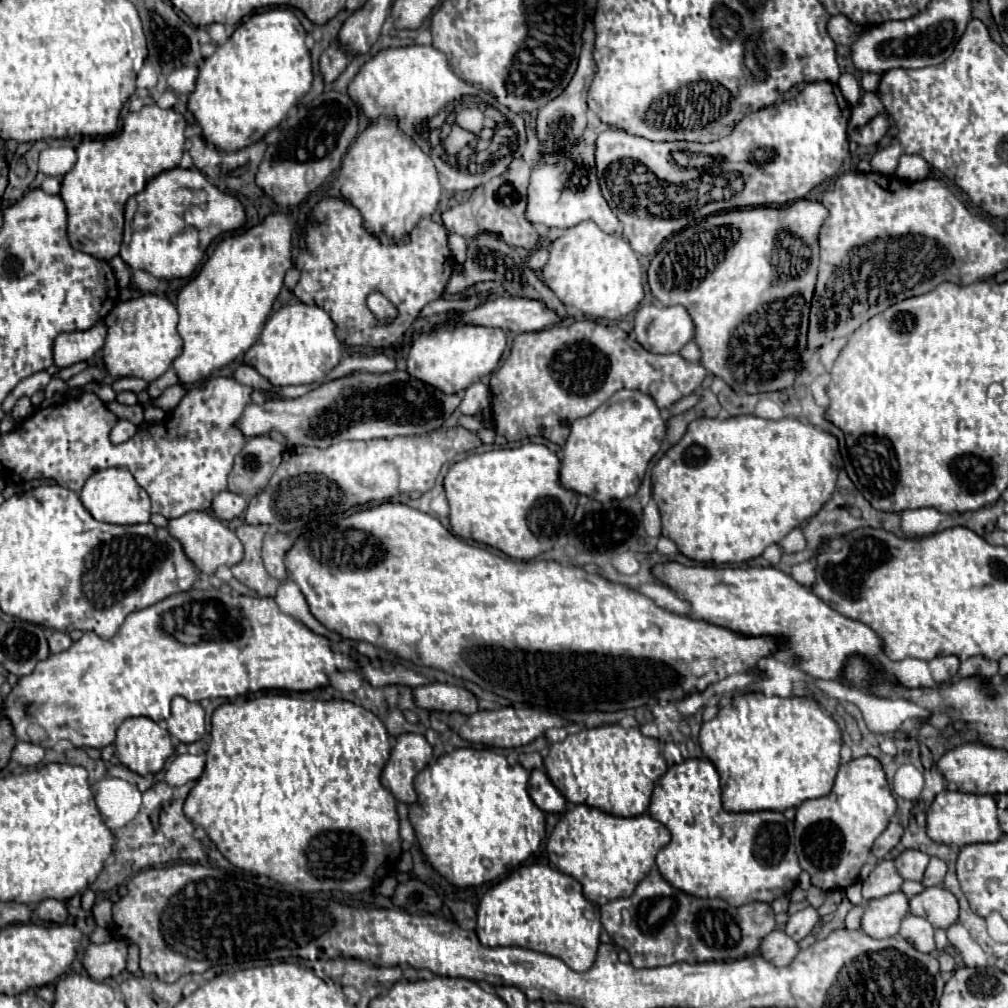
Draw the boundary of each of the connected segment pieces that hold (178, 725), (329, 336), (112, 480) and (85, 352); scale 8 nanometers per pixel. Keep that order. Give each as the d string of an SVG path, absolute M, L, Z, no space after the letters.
M185 697L171 701L171 717L167 719L167 731L181 743L195 743L205 735L205 711L199 703L191 703Z
M297 303L297 305L281 307L267 319L259 341L245 353L243 363L257 369L259 375L263 375L273 387L285 387L285 385L307 385L313 381L323 381L323 377L341 361L341 357L343 357L343 349L339 339L335 337L335 325L331 317L321 307Z
M127 469L95 471L87 479L81 491L81 503L97 521L103 521L103 523L135 525L135 523L147 523L151 517L151 501L147 491L135 481L135 477Z
M101 319L87 331L59 335L59 339L55 339L55 365L69 367L77 361L89 361L95 355L95 351L103 347L105 335L107 335L105 319Z

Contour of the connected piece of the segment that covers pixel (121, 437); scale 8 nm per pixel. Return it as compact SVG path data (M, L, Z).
M117 421L117 425L111 431L111 441L113 443L123 443L129 437L133 437L135 431L137 431L137 427L131 421Z

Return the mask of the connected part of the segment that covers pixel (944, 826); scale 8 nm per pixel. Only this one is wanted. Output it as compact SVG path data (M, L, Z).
M941 791L927 811L927 835L941 845L993 843L1003 831L997 823L997 805L991 795L973 795L963 791Z

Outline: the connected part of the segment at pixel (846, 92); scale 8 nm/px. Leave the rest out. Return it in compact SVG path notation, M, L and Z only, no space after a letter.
M843 73L843 75L839 77L837 85L839 85L839 89L841 89L843 97L849 101L849 105L855 105L855 103L859 103L861 91L859 91L859 83L857 83L857 79L855 79L853 75L849 75L849 73Z

